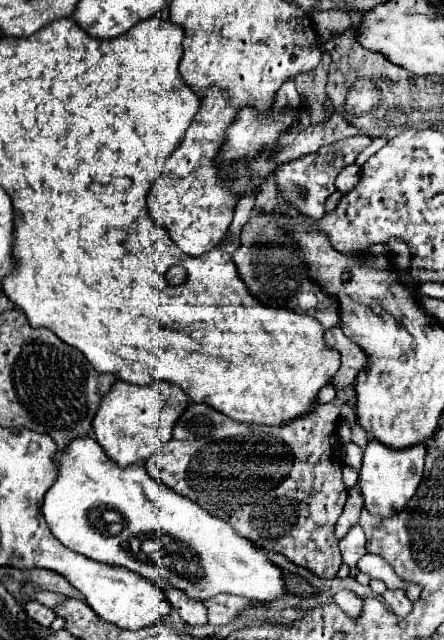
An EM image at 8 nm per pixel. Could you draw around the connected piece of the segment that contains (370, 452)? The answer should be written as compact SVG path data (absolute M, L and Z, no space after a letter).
M369 438L369 444L363 452L363 466L359 480L365 508L369 510L369 514L377 518L389 518L395 512L403 510L403 506L411 500L421 482L425 452L427 452L425 446L415 446L415 450L387 450L387 446L375 442L375 438Z

